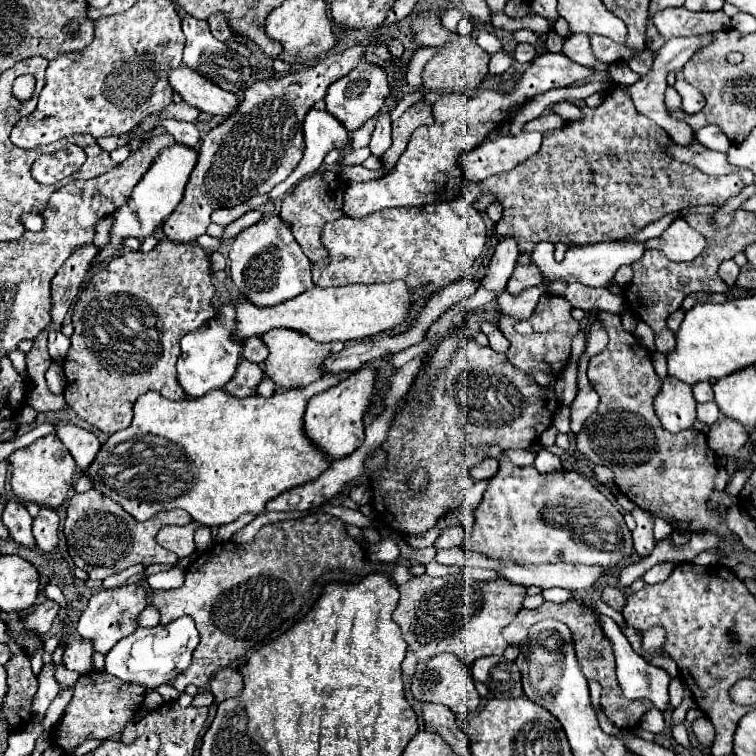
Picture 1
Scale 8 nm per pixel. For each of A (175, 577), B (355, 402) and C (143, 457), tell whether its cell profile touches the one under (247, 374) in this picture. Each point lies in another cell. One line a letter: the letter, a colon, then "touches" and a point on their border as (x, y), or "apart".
A: apart
B: apart
C: touches (237, 396)

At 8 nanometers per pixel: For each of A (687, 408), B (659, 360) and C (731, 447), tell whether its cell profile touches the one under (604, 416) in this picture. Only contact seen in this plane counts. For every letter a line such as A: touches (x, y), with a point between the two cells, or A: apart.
A: touches (659, 418)
B: touches (654, 369)
C: touches (709, 447)

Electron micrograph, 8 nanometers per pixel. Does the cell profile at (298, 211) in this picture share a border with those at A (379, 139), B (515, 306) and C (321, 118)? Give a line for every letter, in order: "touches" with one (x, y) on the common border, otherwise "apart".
A: apart
B: apart
C: touches (298, 181)

